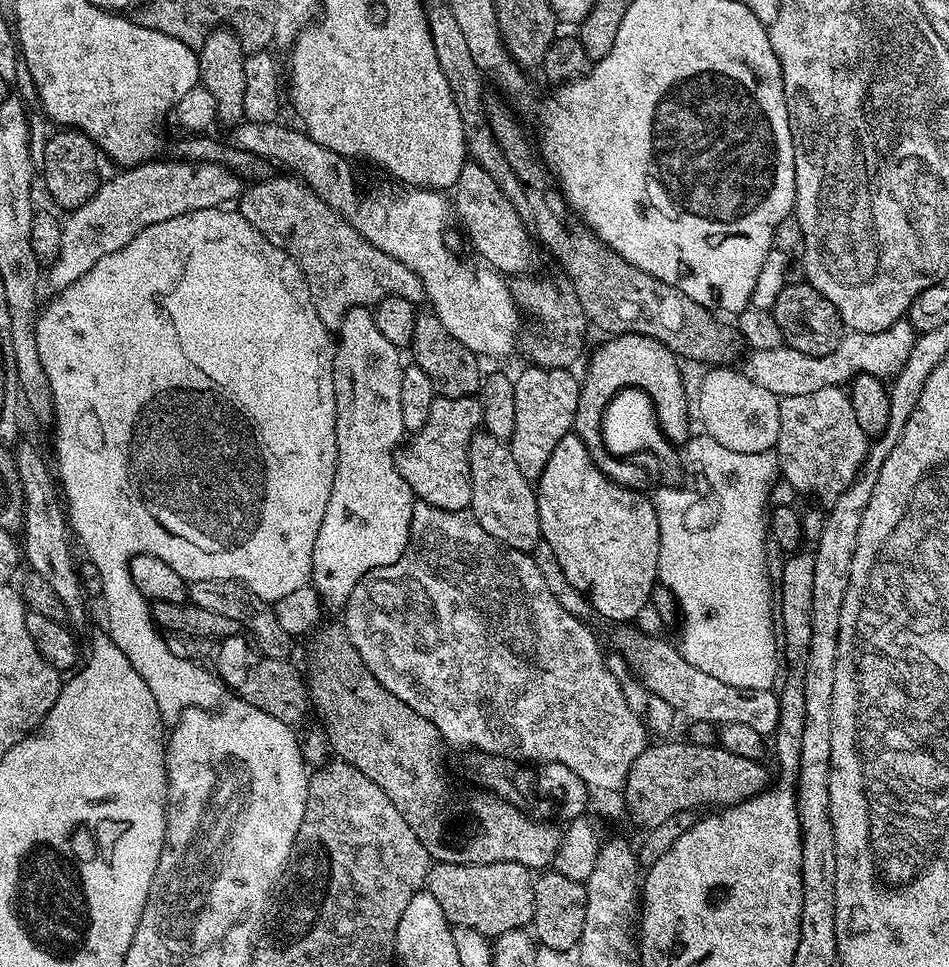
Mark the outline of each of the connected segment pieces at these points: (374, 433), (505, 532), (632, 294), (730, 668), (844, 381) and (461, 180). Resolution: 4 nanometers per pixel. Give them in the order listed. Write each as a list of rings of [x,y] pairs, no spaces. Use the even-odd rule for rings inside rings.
[[[368,306],[349,308],[342,318],[342,326],[334,340],[334,402],[338,458],[334,486],[330,490],[330,502],[326,502],[326,514],[322,514],[322,526],[318,529],[318,538],[314,542],[310,581],[311,587],[320,595],[321,605],[325,609],[343,609],[360,579],[370,570],[398,562],[410,538],[414,497],[410,486],[400,476],[397,456],[406,436],[402,414],[402,378],[406,364],[405,361],[400,361],[401,349],[396,348],[394,342],[388,341],[382,335],[382,330],[378,330],[372,313],[373,309]]]
[[[483,430],[476,433],[468,451],[472,479],[471,513],[499,544],[519,552],[531,553],[541,543],[538,502],[533,481],[527,480],[514,463],[514,454],[505,441]]]
[[[492,98],[485,99],[484,105],[488,111],[488,121],[494,130],[494,138],[498,138],[498,146],[502,146],[502,154],[506,154],[510,170],[516,172],[518,182],[522,182],[524,187],[524,204],[526,212],[528,208],[527,215],[530,217],[531,227],[539,243],[541,240],[548,247],[549,254],[564,267],[561,268],[563,275],[572,281],[574,290],[578,294],[578,302],[582,302],[582,310],[588,316],[589,325],[593,329],[601,328],[602,331],[608,332],[606,334],[640,333],[666,345],[676,356],[684,360],[685,358],[697,360],[700,364],[708,363],[706,364],[708,366],[728,366],[733,363],[731,360],[741,359],[746,345],[733,325],[731,328],[730,325],[723,324],[720,321],[723,319],[719,315],[713,314],[706,306],[694,302],[694,298],[686,298],[686,294],[682,294],[674,286],[646,274],[646,270],[638,270],[638,266],[626,262],[626,258],[622,258],[613,248],[607,248],[596,237],[595,232],[589,230],[584,221],[569,208],[559,187],[552,185],[554,177],[548,171],[548,165],[533,151],[533,141],[532,144],[528,141],[523,126],[512,117],[511,110],[502,101]]]
[[[707,434],[699,435],[693,435],[683,445],[682,456],[690,456],[700,464],[708,464],[710,476],[716,478],[714,482],[722,482],[718,484],[718,488],[726,488],[722,492],[726,498],[726,502],[722,504],[724,512],[720,512],[722,518],[714,530],[698,534],[686,532],[680,522],[672,518],[672,514],[667,514],[666,518],[658,522],[658,580],[663,587],[672,591],[679,615],[684,615],[678,651],[686,658],[686,662],[690,662],[690,666],[698,666],[698,670],[719,678],[729,686],[766,690],[772,688],[778,680],[778,632],[774,627],[774,580],[773,577],[772,580],[768,577],[767,544],[770,544],[770,524],[766,517],[770,512],[771,488],[780,476],[780,458],[772,450],[754,454],[734,451],[737,456],[732,456],[730,450],[722,450],[722,454],[710,458],[708,446],[715,440]]]
[[[907,318],[883,328],[881,332],[849,331],[838,342],[838,346],[825,356],[802,354],[802,350],[794,350],[781,346],[774,350],[752,350],[747,353],[742,364],[743,374],[751,382],[757,383],[765,390],[779,398],[794,394],[814,394],[814,390],[822,390],[829,386],[847,385],[859,373],[865,372],[881,378],[895,378],[906,366],[906,358],[910,358],[910,350],[914,350],[917,331]]]
[[[465,162],[462,166],[462,174],[458,174],[454,195],[456,195],[454,212],[458,217],[458,224],[460,220],[473,250],[484,259],[481,261],[501,274],[527,273],[531,269],[528,267],[532,264],[534,236],[521,209],[512,204],[510,198],[506,198],[506,194],[502,194],[498,182],[494,182],[494,178],[490,178],[490,174],[482,170],[482,166]]]

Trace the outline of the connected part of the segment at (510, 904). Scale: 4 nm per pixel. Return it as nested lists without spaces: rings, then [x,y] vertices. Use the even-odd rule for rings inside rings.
[[[518,862],[489,864],[433,863],[428,869],[426,891],[442,906],[449,925],[470,926],[483,936],[495,938],[515,928],[527,929],[534,914],[533,869]]]

